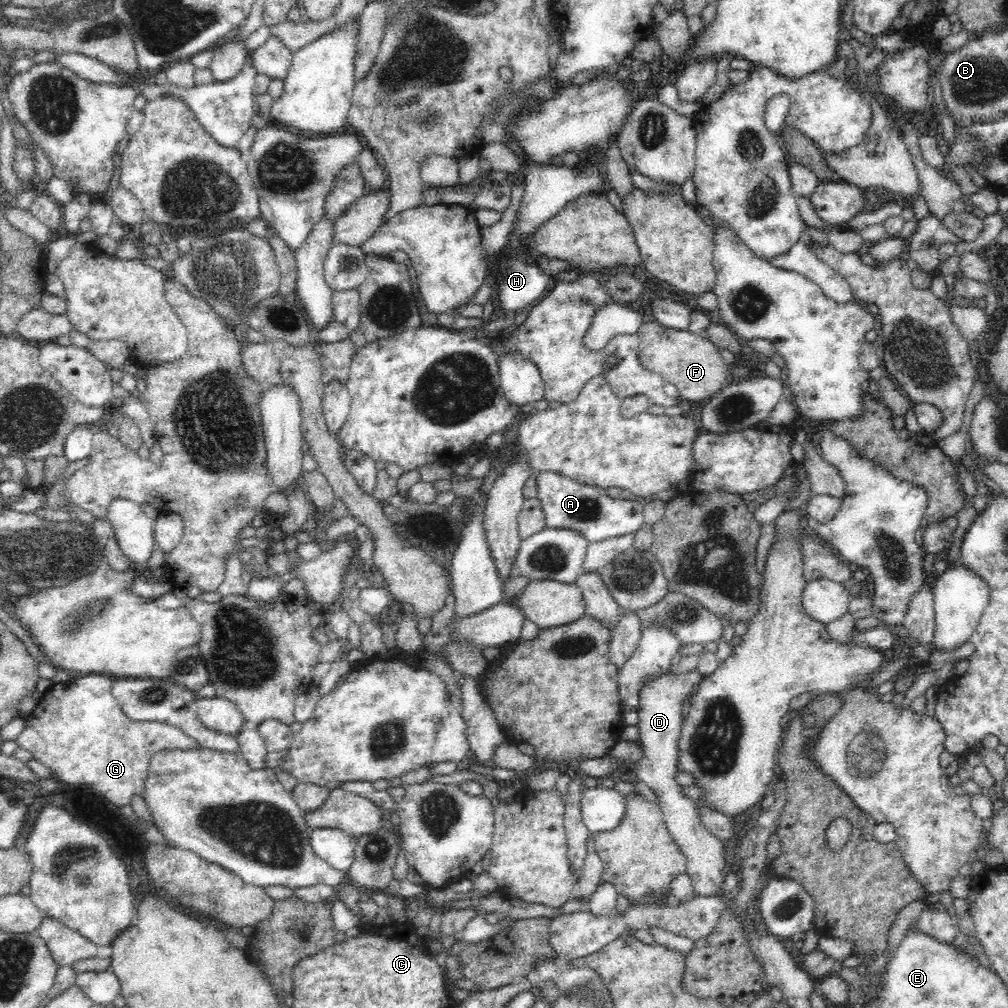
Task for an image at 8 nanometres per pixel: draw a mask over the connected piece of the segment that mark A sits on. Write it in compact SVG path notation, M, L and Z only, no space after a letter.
M555 472L534 473L537 482L537 499L545 514L545 528L571 527L590 542L608 540L636 532L643 524L642 499L614 499L599 486L588 486Z

